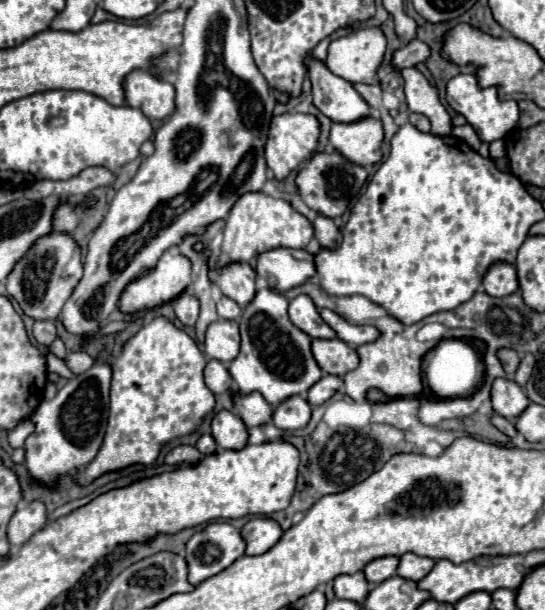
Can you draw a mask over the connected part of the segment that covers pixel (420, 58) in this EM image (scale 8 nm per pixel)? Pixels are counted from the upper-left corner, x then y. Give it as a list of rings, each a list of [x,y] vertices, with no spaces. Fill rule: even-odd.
[[[412,40],[412,44],[406,44],[404,48],[396,50],[392,62],[398,68],[406,68],[406,66],[416,66],[420,62],[426,62],[430,56],[430,46],[422,40]]]

